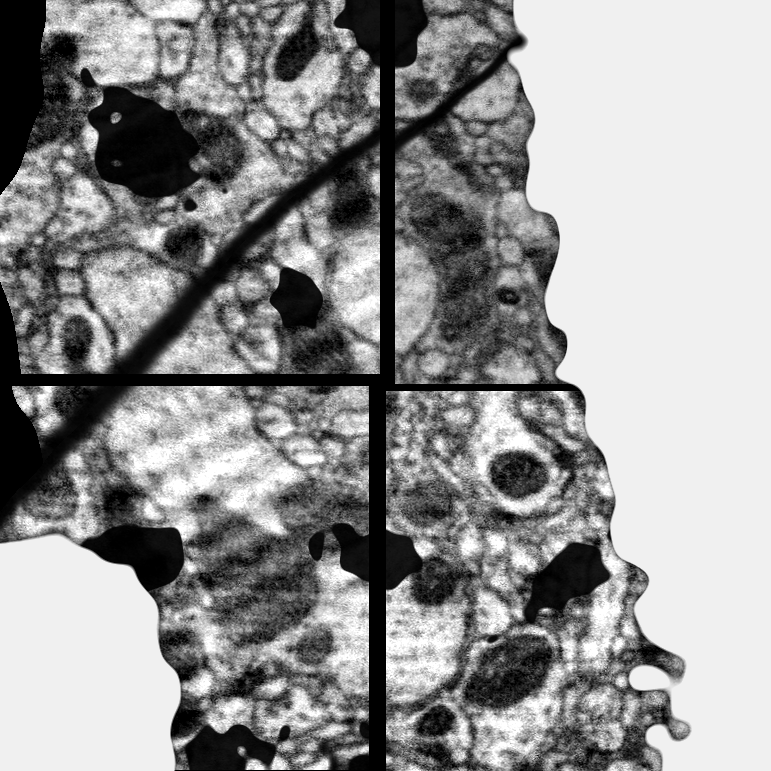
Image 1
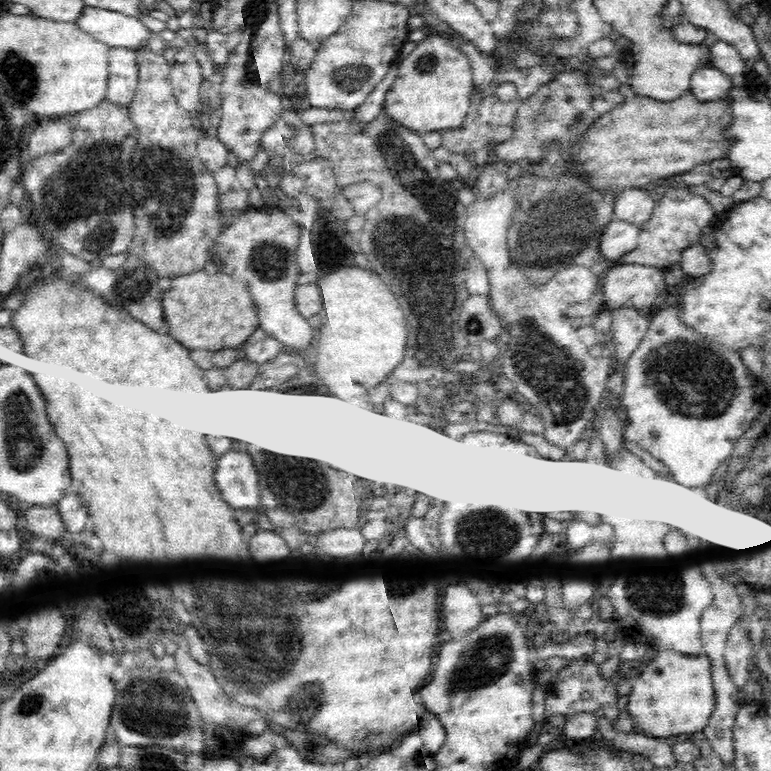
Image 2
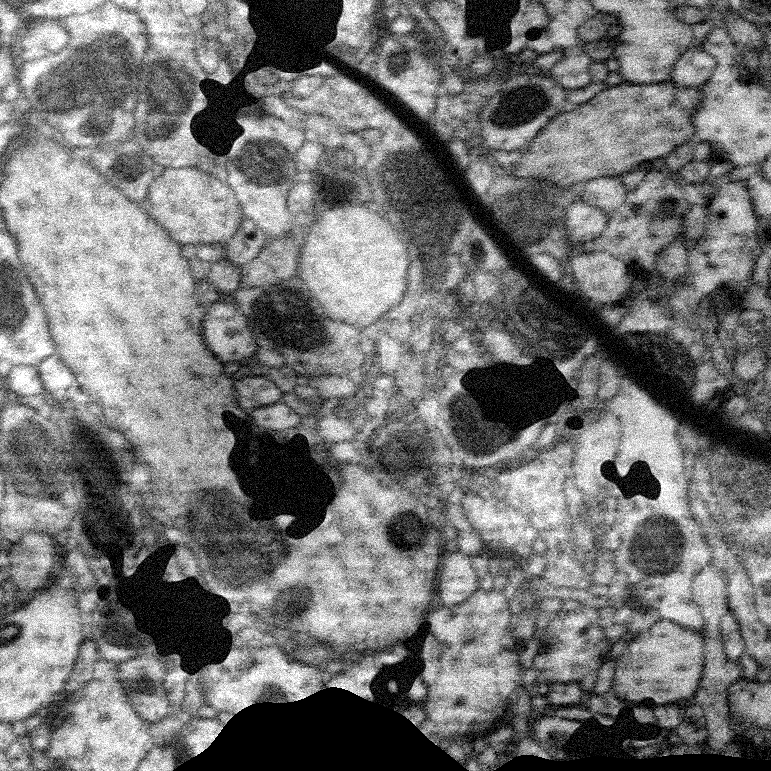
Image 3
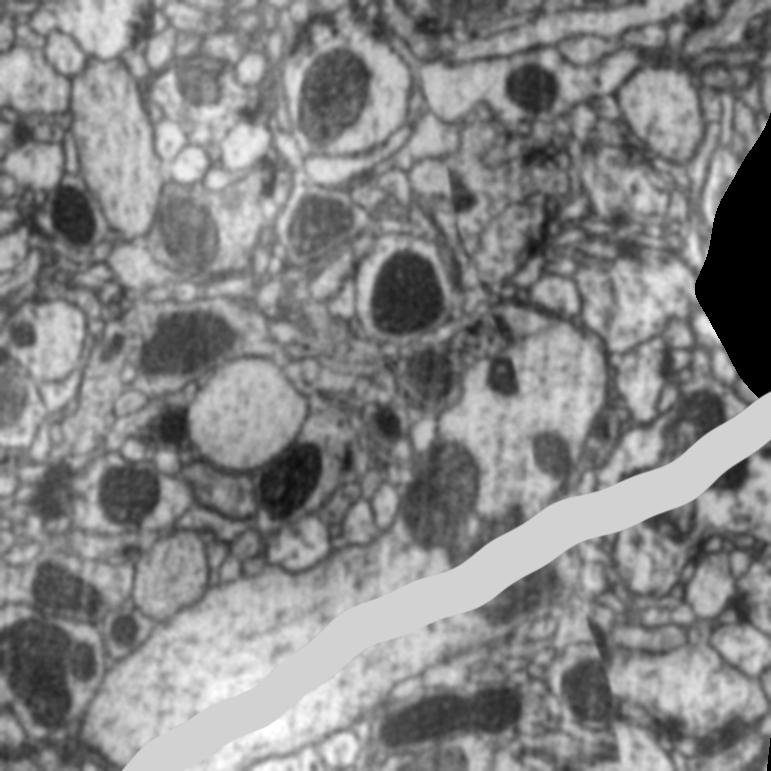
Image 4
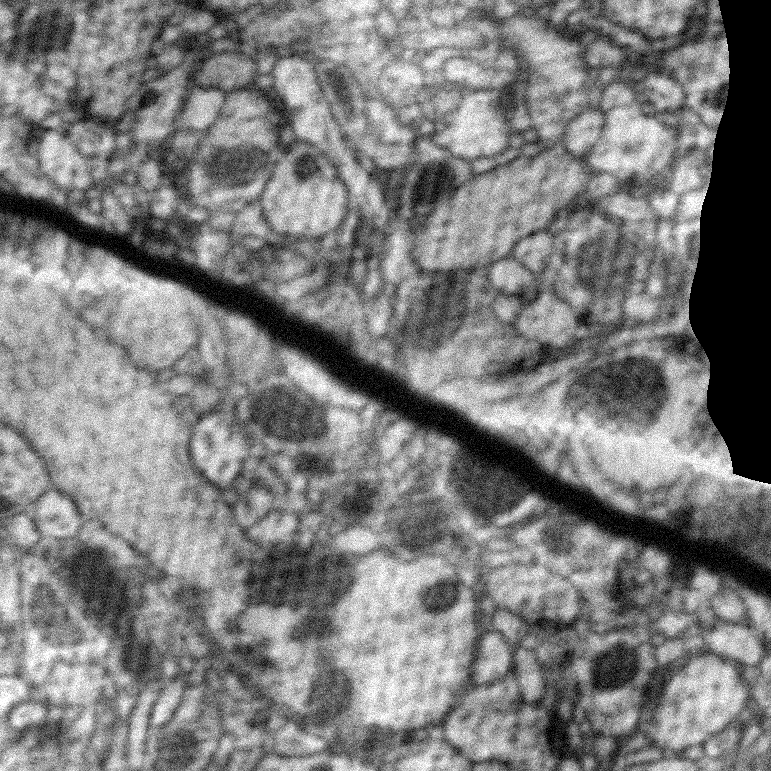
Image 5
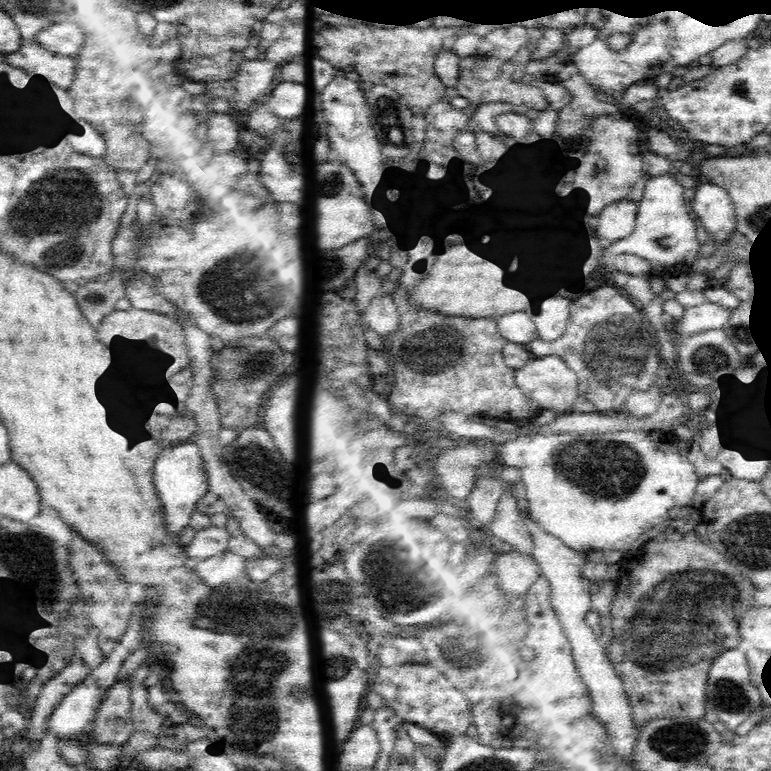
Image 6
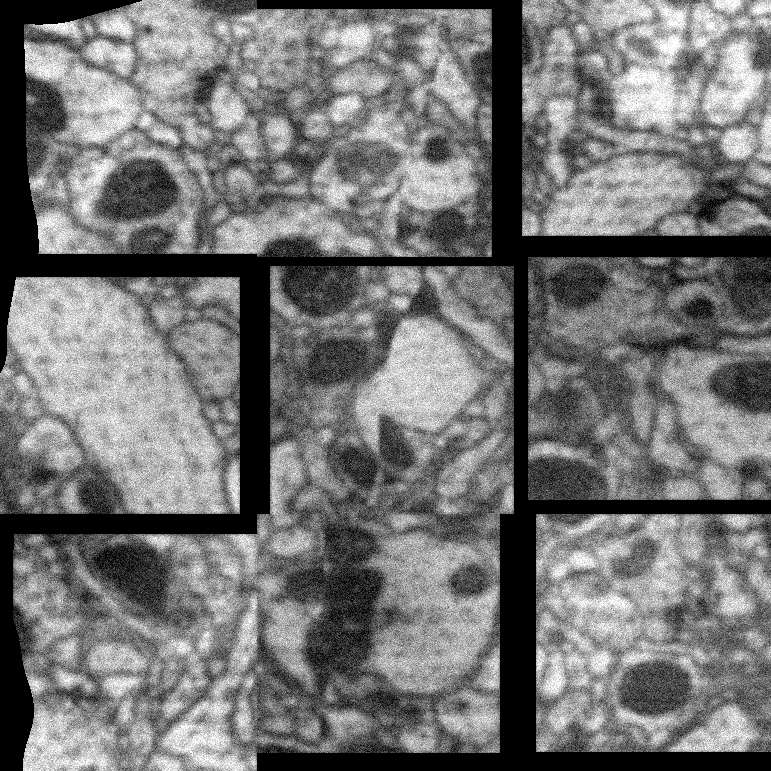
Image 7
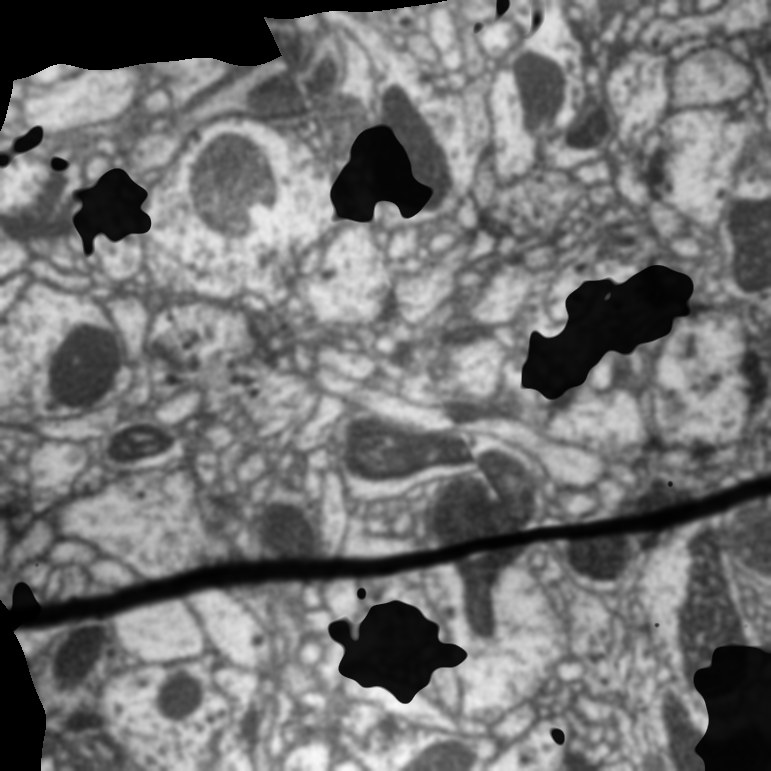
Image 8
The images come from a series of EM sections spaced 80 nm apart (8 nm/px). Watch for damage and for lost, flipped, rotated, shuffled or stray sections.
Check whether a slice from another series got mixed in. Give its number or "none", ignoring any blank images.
8

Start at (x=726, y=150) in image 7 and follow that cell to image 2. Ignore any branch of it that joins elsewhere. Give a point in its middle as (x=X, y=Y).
(x=708, y=84)

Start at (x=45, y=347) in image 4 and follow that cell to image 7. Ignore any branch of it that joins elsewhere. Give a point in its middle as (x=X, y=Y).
(x=433, y=174)

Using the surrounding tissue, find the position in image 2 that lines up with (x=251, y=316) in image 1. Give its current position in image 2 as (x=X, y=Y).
(x=233, y=443)

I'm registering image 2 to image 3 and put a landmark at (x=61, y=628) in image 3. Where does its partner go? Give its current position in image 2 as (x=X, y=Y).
(x=81, y=703)

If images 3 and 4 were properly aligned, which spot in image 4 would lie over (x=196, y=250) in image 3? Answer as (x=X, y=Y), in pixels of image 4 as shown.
(x=215, y=570)

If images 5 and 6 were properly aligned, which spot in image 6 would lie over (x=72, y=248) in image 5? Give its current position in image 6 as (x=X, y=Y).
(x=108, y=257)

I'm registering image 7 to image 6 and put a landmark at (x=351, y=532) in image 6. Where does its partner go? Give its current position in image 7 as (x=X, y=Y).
(x=502, y=474)

